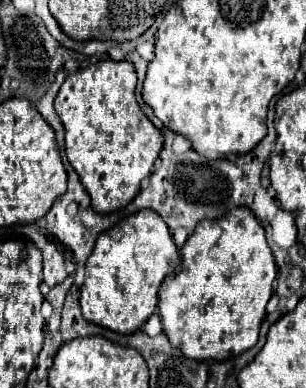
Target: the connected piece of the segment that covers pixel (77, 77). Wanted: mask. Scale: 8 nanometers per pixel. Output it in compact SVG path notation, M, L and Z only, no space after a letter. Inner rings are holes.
M97 61L89 67L77 69L75 73L67 75L65 83L61 85L55 111L65 125L65 153L79 175L79 181L87 189L91 197L91 205L99 213L111 213L129 205L135 193L141 187L141 181L151 175L153 163L163 149L163 135L161 131L143 115L135 99L135 67L129 61Z

